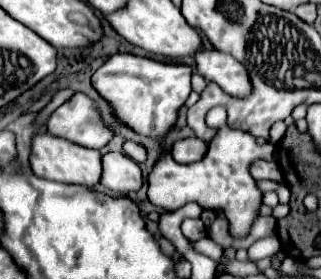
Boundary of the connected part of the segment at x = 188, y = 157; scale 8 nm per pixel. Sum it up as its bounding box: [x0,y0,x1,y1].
[171,137,207,163]

